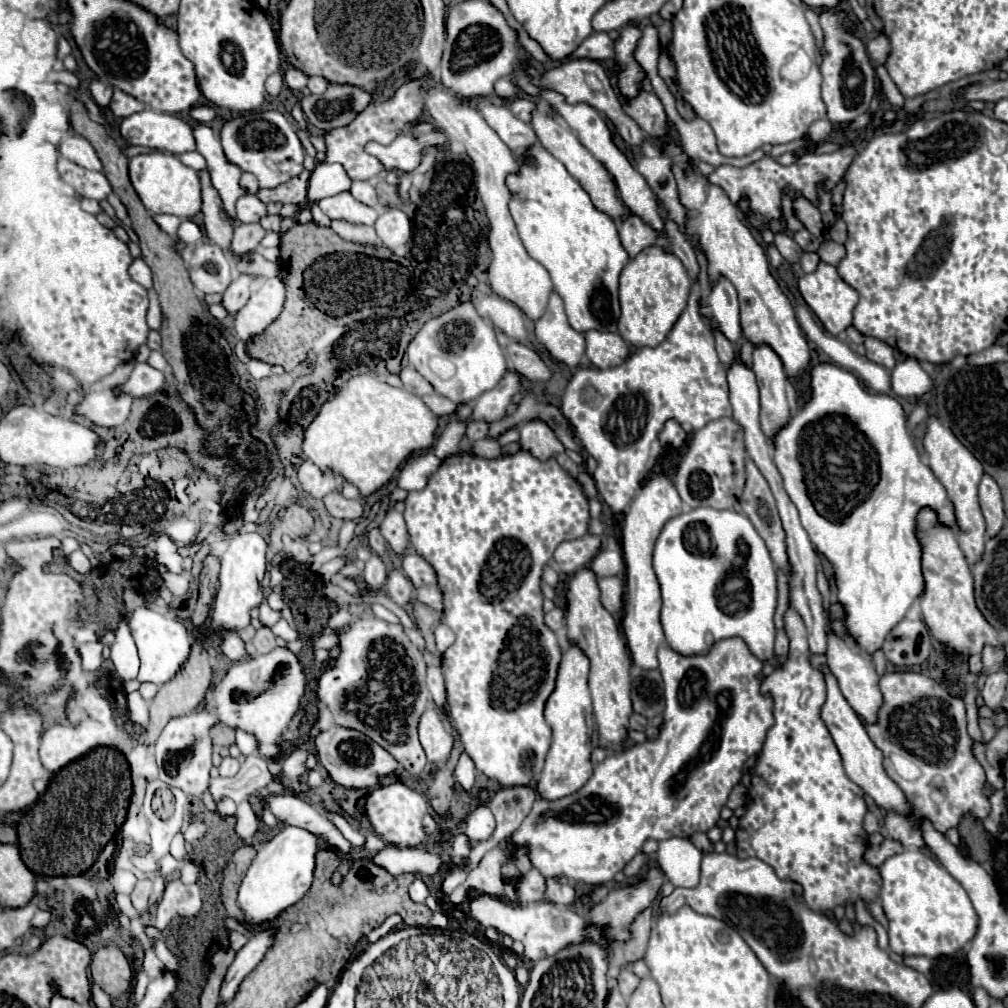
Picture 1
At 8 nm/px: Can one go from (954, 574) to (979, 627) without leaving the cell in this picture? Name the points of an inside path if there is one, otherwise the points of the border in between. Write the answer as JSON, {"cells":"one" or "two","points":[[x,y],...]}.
{"cells":"one","points":[[967,587],[978,624]]}

